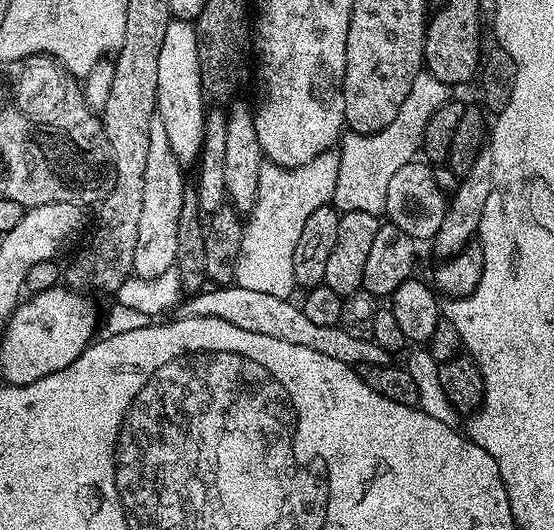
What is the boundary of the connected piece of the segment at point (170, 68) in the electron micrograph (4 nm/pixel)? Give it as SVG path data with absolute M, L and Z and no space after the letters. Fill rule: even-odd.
M171 18L164 32L160 48L158 71L156 73L157 119L168 133L172 153L176 153L179 163L194 165L202 152L204 125L208 114L207 96L200 81L200 53L196 53L196 29L188 19Z

